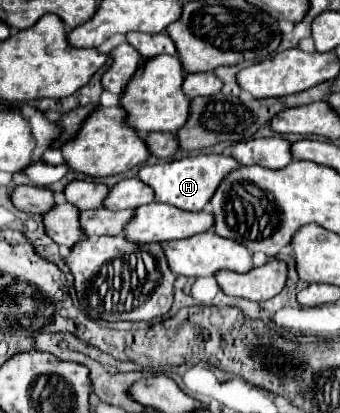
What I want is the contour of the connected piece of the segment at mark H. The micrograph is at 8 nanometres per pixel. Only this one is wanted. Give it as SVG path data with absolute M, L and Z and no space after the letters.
M198 154L198 156L184 156L180 160L172 160L166 164L156 166L142 166L138 178L152 186L156 194L156 202L168 202L180 210L204 210L206 204L212 198L212 192L216 192L216 186L220 186L222 178L226 178L232 170L238 170L240 164L232 156L222 154Z

